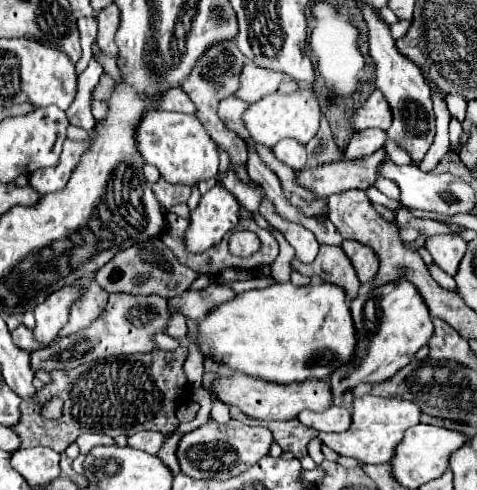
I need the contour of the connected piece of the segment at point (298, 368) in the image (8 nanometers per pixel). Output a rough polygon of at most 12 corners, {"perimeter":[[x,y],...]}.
{"perimeter":[[273,284],[199,322],[203,356],[277,384],[355,356],[345,290]]}

